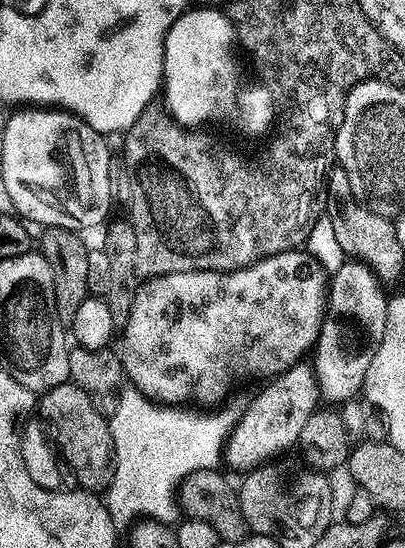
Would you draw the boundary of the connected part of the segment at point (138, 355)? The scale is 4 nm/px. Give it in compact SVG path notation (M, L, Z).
M293 250L265 256L246 265L245 268L238 268L233 272L175 272L174 274L149 276L137 287L136 294L132 297L128 321L122 325L122 335L119 337L121 340L118 355L124 364L127 383L139 390L149 400L163 406L200 406L196 404L222 403L227 398L228 391L239 380L256 380L259 376L264 376L263 378L280 376L295 364L301 363L315 349L316 339L328 307L329 287L329 273L325 272L323 265L307 250Z

